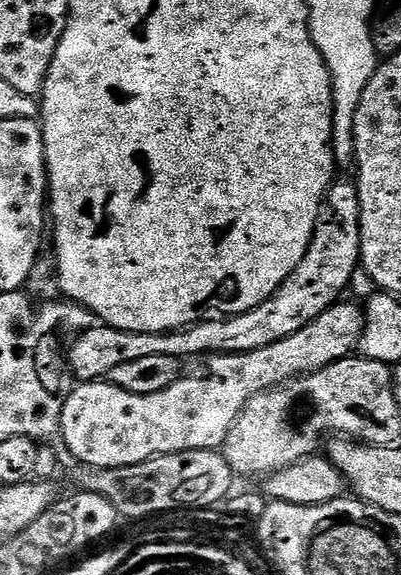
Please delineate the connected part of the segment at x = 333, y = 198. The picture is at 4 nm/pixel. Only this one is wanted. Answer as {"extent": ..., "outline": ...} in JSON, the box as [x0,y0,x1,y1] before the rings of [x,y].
{"extent":[68,178,360,381],"outline":[[[339,178],[331,183],[326,193],[326,200],[320,205],[320,213],[316,217],[316,229],[312,233],[312,241],[308,245],[308,253],[304,253],[304,261],[296,265],[296,269],[256,309],[248,309],[248,313],[228,315],[225,317],[211,317],[200,323],[193,323],[190,327],[181,327],[179,331],[165,331],[164,333],[132,333],[131,331],[117,331],[115,327],[95,325],[81,332],[68,347],[68,367],[73,378],[78,381],[102,381],[124,361],[137,361],[143,357],[176,357],[183,361],[189,360],[189,355],[239,355],[252,353],[256,349],[264,349],[268,345],[276,345],[276,341],[284,341],[284,337],[292,337],[304,329],[316,317],[320,317],[329,307],[343,298],[342,295],[354,282],[354,274],[360,270],[360,203],[358,201],[358,184]]]}

